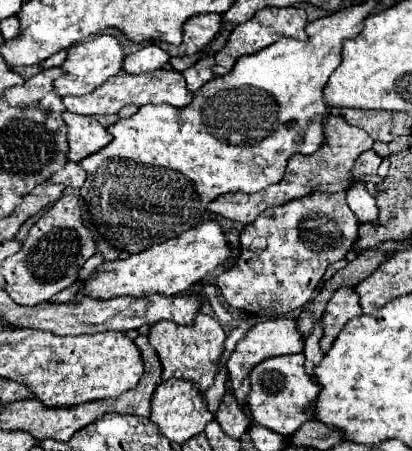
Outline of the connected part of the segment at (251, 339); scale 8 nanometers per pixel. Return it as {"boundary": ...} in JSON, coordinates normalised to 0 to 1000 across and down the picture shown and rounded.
{"boundary":[[[658,705],[658,710],[638,710],[624,723],[614,723],[604,732],[604,741],[585,758],[575,758],[570,780],[551,798],[556,856],[561,856],[566,874],[575,878],[575,891],[585,900],[600,896],[600,878],[609,869],[609,843],[604,843],[609,816],[619,816],[638,798],[653,798],[653,794],[667,794],[682,785],[721,785],[731,776],[735,776],[735,754],[731,754],[731,741],[721,736],[711,705]]]}

